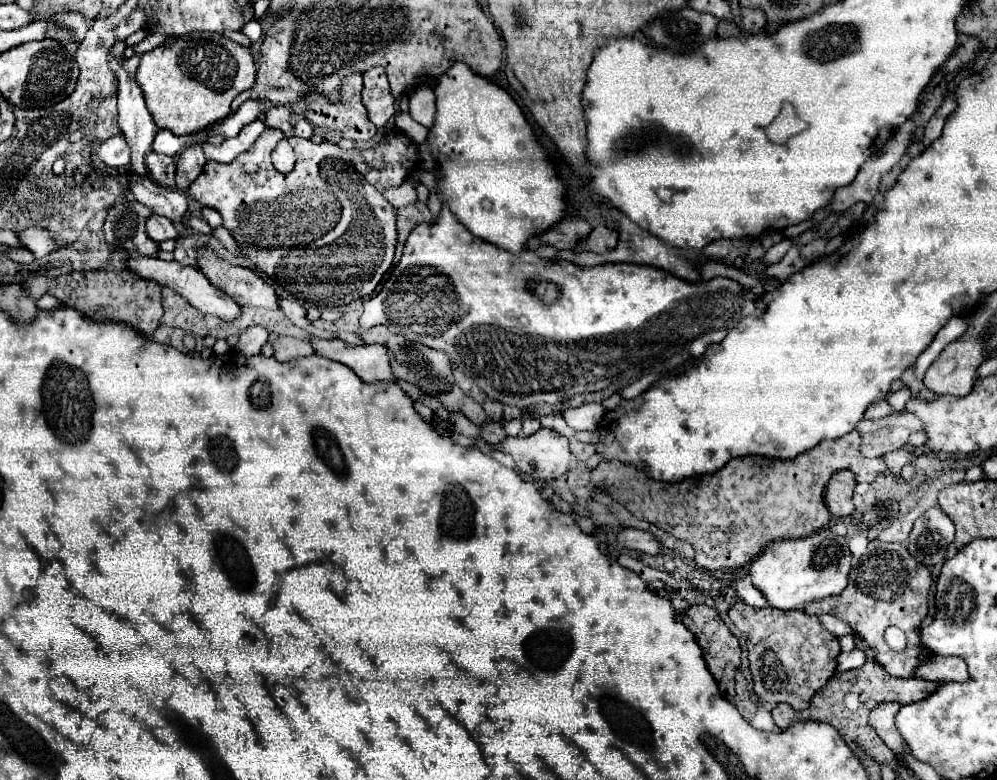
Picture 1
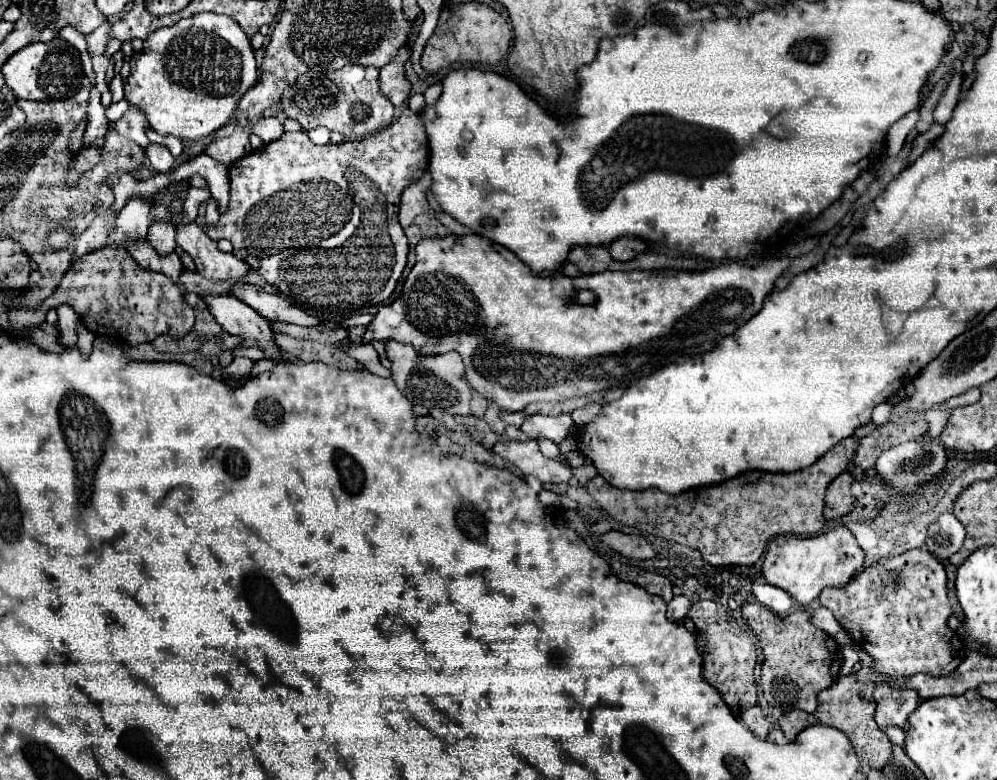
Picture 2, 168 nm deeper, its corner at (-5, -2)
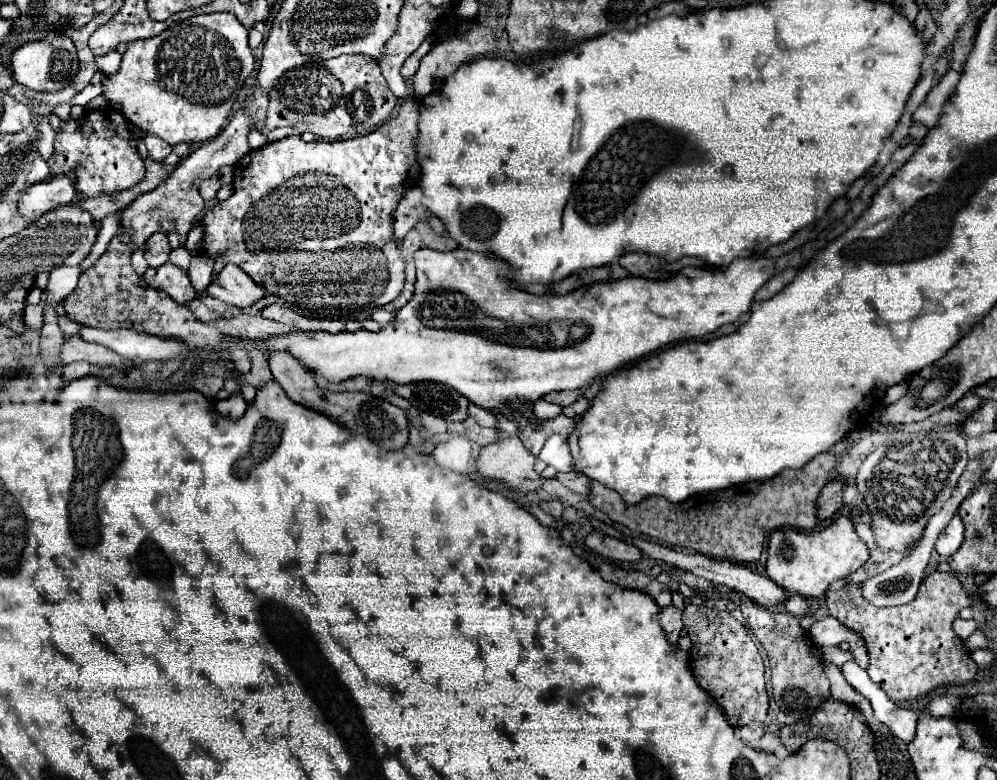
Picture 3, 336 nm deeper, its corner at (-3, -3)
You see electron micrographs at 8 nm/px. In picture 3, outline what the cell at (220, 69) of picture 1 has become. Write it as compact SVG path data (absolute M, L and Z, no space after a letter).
M232 13L194 15L170 25L164 33L128 43L122 63L114 75L104 75L104 99L118 103L128 121L146 133L158 135L170 145L202 143L216 137L226 125L238 93L254 69L254 57L248 47L248 31Z

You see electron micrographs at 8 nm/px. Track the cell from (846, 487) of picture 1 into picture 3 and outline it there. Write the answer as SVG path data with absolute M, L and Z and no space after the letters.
M834 479L824 485L824 489L818 495L818 519L830 519L842 505L842 481Z

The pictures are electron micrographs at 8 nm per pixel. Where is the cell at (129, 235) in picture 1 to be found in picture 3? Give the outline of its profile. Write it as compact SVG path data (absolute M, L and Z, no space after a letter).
M164 263L158 269L148 269L144 275L144 281L150 287L168 293L168 297L172 297L180 305L186 305L188 301L192 301L196 297L196 291L190 285L188 273L178 269L172 263Z

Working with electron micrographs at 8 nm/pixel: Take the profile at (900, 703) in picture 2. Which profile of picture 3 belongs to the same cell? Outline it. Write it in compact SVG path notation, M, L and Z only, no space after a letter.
M930 573L922 581L916 599L900 607L870 605L864 601L860 585L846 585L828 591L826 603L832 617L862 635L870 657L866 671L892 701L908 701L926 695L934 687L974 681L978 667L952 628L952 621L964 607L970 607L972 601L962 589L962 583L952 579L950 573Z

